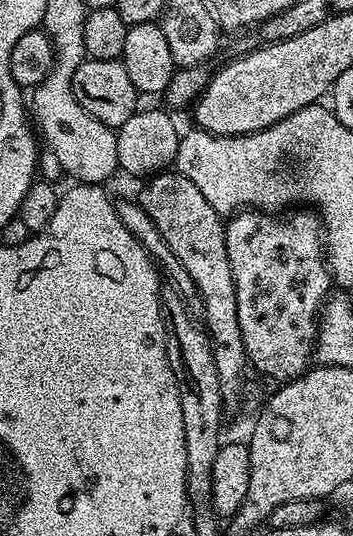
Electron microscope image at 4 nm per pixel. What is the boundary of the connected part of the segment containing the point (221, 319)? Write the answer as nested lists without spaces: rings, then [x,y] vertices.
[[[164,170],[151,176],[137,195],[140,206],[153,220],[163,240],[171,248],[175,256],[182,261],[183,268],[190,273],[196,290],[200,294],[201,318],[209,342],[212,344],[212,355],[215,357],[216,372],[219,374],[221,395],[227,404],[233,404],[241,398],[245,390],[243,370],[247,368],[248,358],[245,354],[245,345],[242,340],[242,332],[239,329],[238,305],[236,303],[235,282],[231,274],[231,264],[227,258],[225,225],[222,215],[219,215],[203,197],[203,192],[196,188],[195,184],[176,170]]]

